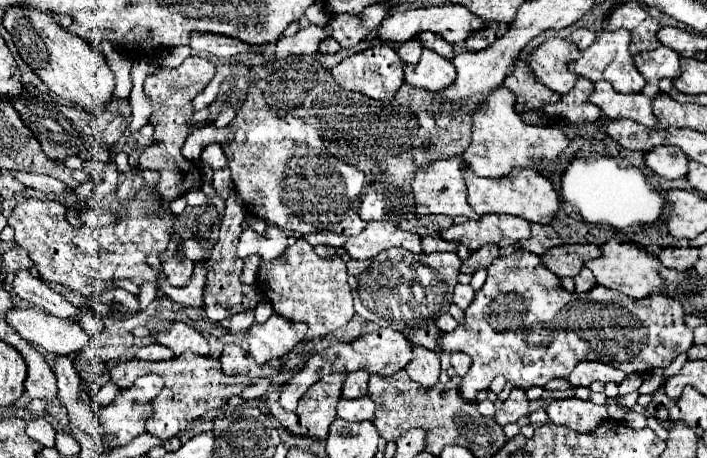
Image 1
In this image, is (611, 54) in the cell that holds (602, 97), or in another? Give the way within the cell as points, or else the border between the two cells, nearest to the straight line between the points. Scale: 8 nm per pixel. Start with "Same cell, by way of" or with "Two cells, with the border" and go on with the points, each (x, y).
Two cells, with the border (593, 83), (600, 80), (607, 80), (615, 86), (615, 89), (617, 91), (620, 91), (621, 93), (641, 93)

